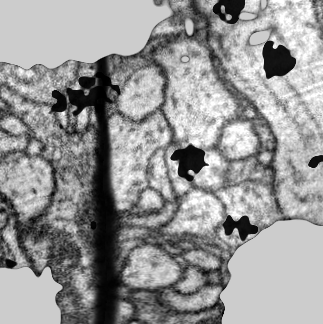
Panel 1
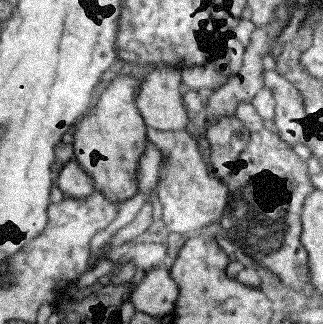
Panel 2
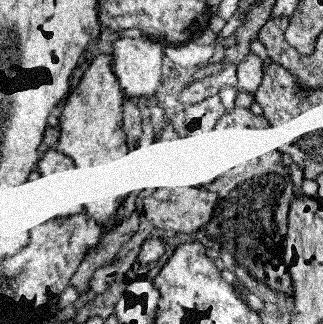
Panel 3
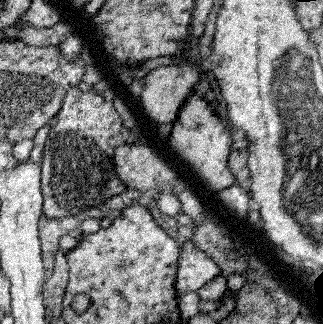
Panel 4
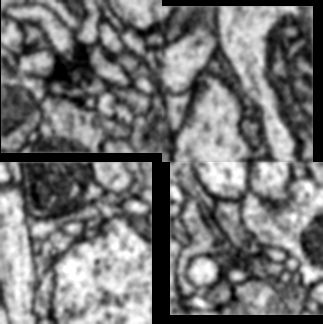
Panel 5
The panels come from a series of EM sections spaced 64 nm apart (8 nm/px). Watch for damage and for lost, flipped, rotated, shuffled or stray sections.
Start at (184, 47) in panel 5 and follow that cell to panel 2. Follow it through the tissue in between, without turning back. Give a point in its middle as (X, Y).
(160, 105)

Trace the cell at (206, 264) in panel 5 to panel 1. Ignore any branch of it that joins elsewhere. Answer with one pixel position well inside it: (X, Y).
(150, 270)

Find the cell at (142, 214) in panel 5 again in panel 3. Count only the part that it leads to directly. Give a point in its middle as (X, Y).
(152, 251)

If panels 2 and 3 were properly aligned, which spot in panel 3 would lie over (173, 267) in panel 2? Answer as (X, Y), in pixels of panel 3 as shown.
(159, 273)

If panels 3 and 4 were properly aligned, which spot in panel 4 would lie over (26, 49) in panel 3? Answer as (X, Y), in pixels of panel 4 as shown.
(279, 75)

